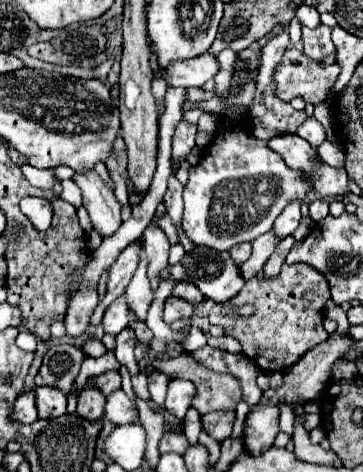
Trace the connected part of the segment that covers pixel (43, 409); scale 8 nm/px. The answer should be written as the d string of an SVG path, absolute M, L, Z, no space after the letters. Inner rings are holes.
M50 386L34 388L38 418L58 418L66 412L66 394Z

